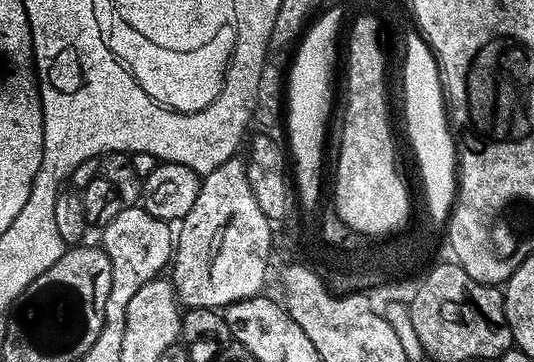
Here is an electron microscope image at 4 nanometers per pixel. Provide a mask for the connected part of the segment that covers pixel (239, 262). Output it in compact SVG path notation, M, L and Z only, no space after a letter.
M243 157L226 160L226 164L218 164L214 172L203 175L198 188L198 200L194 200L194 208L186 212L179 226L178 237L174 242L174 257L170 262L170 281L177 298L185 307L197 306L214 310L235 302L245 302L261 293L261 275L268 251L268 229L272 227L272 223L264 215L262 208L258 208L258 200L248 179L248 163Z

